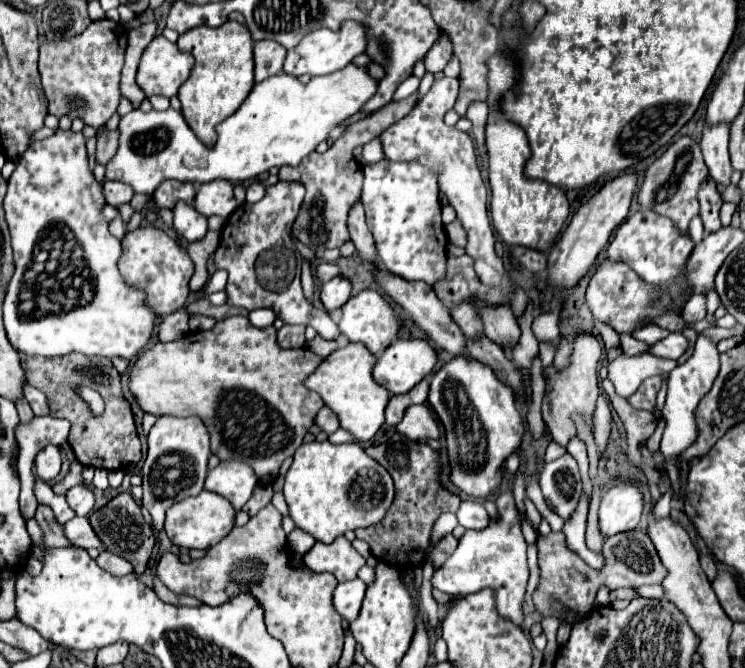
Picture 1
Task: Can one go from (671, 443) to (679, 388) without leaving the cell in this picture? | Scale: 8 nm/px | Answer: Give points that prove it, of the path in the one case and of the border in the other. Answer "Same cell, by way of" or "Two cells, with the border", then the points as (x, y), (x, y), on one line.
Same cell, by way of (676, 416)

